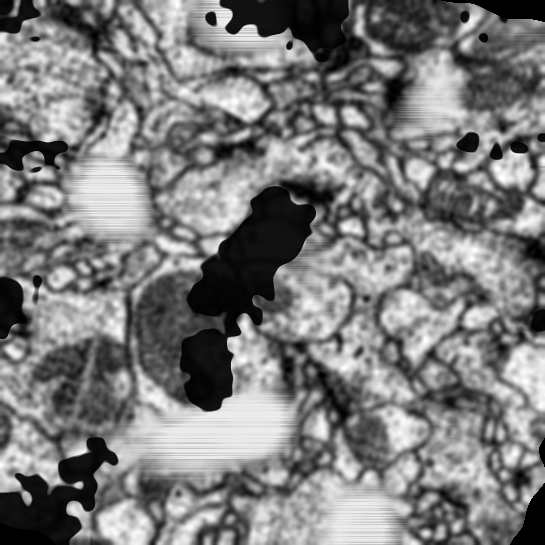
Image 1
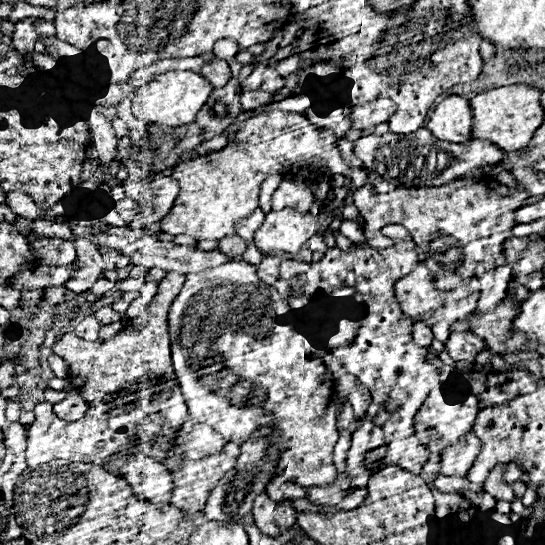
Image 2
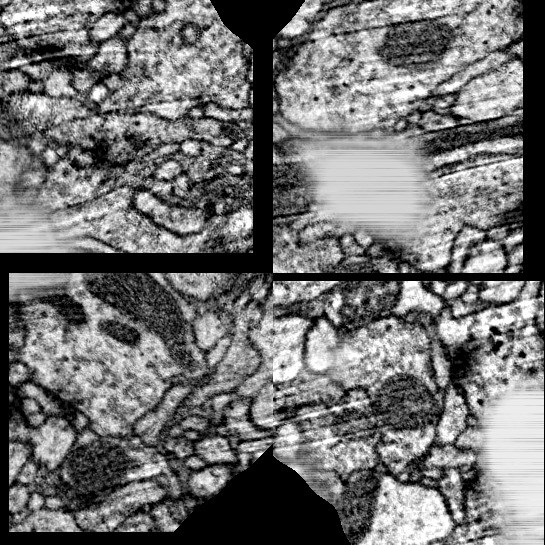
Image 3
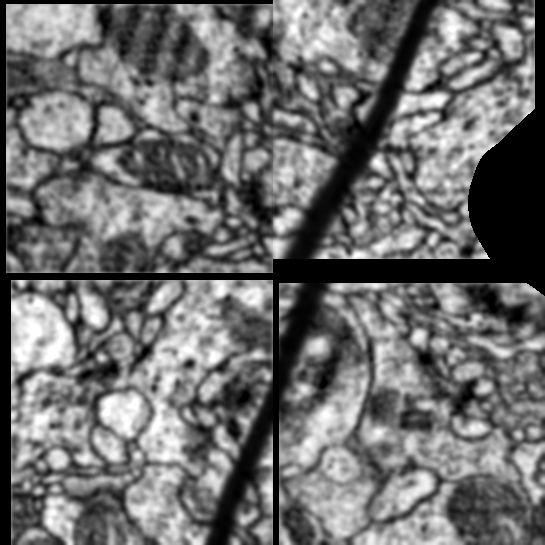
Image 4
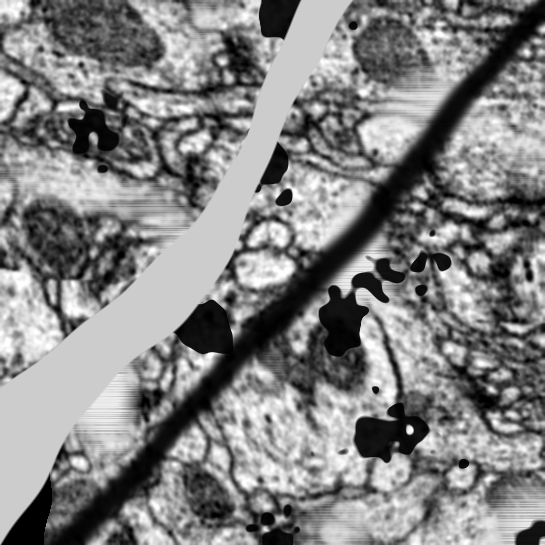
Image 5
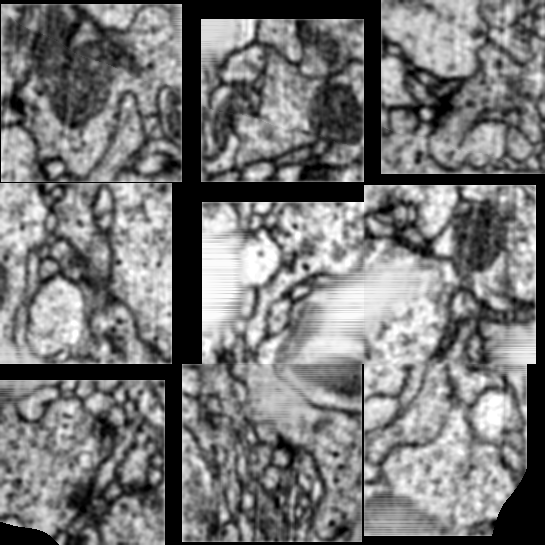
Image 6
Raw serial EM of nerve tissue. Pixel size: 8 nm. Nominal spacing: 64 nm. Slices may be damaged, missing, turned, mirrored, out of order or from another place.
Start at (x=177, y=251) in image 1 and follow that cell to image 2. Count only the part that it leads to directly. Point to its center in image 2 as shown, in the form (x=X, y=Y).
(x=148, y=252)

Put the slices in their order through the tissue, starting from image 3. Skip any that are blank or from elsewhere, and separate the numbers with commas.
3, 6, 5, 4, 2, 1

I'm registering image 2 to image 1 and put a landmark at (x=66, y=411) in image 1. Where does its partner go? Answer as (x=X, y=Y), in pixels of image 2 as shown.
(x=134, y=452)

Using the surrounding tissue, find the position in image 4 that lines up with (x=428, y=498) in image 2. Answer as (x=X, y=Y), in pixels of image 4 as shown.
(x=132, y=486)

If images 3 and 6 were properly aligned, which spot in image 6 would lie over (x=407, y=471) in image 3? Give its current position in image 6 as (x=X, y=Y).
(x=393, y=57)

